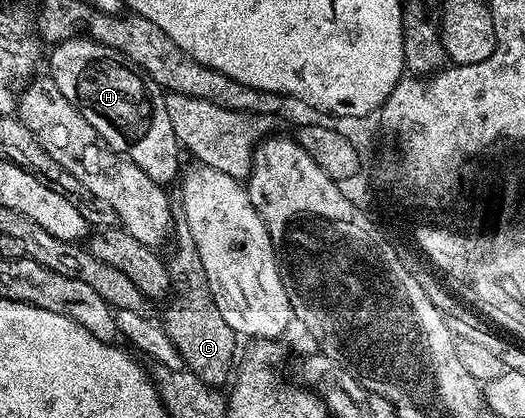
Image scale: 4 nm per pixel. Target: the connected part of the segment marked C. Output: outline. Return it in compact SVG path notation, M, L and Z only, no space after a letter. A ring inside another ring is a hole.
M185 222L177 225L176 239L173 241L173 244L174 249L171 250L170 256L168 255L166 260L166 270L170 277L172 299L165 305L165 307L167 306L166 317L161 317L160 323L165 328L168 338L172 338L176 350L180 350L180 354L184 358L189 372L196 374L196 378L200 378L206 384L222 386L226 379L226 383L231 379L232 373L235 371L236 356L234 360L234 351L238 348L239 337L235 335L233 328L224 322L224 317L220 314L219 307L216 306L212 290L209 289L208 276L205 274L204 265L200 260L200 254L197 253L197 247L193 242L192 234L189 233L189 228Z

